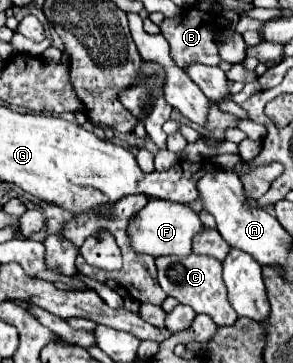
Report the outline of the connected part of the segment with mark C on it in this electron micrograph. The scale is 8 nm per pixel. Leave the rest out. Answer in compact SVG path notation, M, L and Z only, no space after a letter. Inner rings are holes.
M163 255L155 259L157 271L159 271L159 285L161 289L175 297L179 303L185 303L195 309L195 313L209 315L217 325L233 325L237 321L237 313L233 313L233 307L227 301L227 289L221 277L221 261L209 255Z

